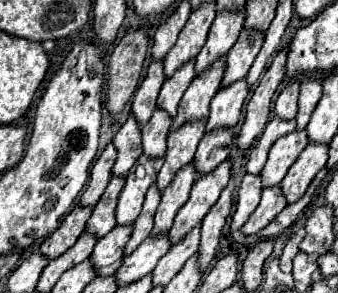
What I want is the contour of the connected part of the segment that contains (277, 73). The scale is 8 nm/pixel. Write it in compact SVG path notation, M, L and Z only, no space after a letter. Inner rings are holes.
M284 45L276 57L272 59L270 67L266 69L266 73L262 75L258 87L254 89L248 105L246 105L246 119L238 137L238 145L240 149L248 149L252 145L252 141L262 133L264 125L268 123L270 117L270 103L272 97L276 93L278 83L284 79L284 71L286 71L286 53L288 53L290 45Z

